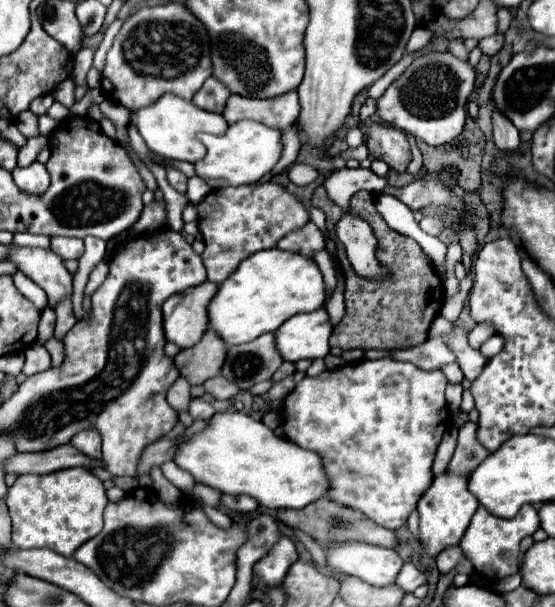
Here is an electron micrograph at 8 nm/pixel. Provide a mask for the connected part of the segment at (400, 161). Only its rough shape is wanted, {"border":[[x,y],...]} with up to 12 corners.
{"border":[[382,121],[366,131],[374,159],[406,171],[406,135]]}

